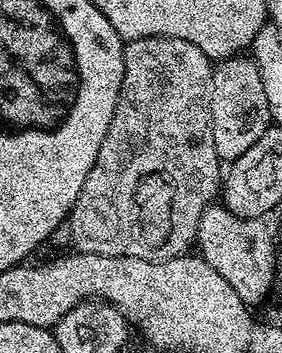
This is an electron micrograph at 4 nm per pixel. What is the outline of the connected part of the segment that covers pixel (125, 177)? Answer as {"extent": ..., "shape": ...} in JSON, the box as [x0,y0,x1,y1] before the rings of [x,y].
{"extent":[67,37,223,261],"shape":[[[144,37],[125,45],[125,74],[119,99],[115,103],[115,115],[111,115],[111,127],[107,127],[107,135],[103,135],[99,155],[95,155],[95,163],[91,171],[87,171],[87,179],[83,179],[83,191],[79,191],[79,199],[75,199],[73,210],[67,218],[67,230],[69,229],[69,237],[73,240],[72,248],[76,252],[102,253],[112,257],[138,257],[148,261],[170,261],[173,257],[188,254],[194,248],[199,219],[203,219],[203,211],[214,204],[223,184],[223,162],[215,151],[213,120],[209,114],[209,92],[213,86],[214,68],[214,62],[210,61],[207,55],[203,55],[203,51],[195,47],[195,43],[187,43],[183,39]]]}

